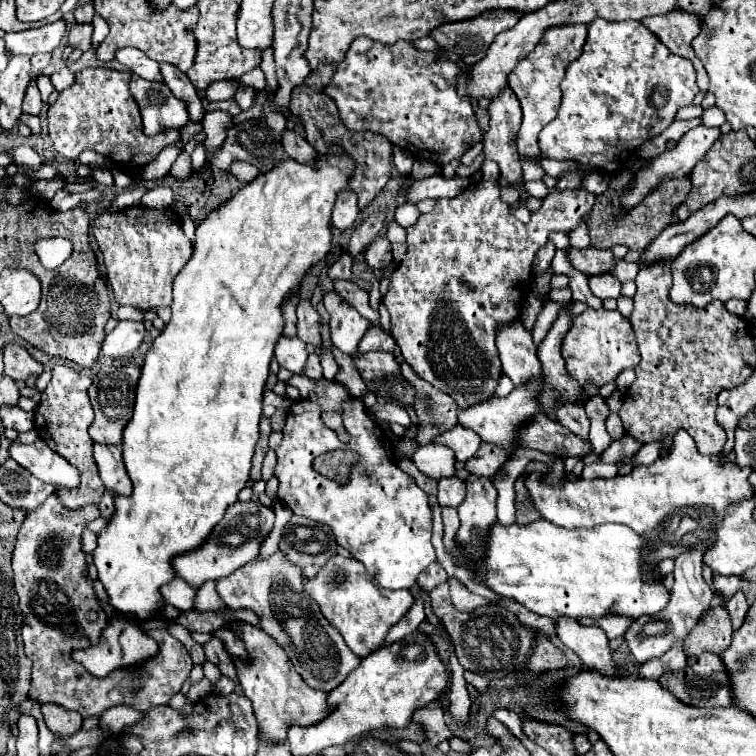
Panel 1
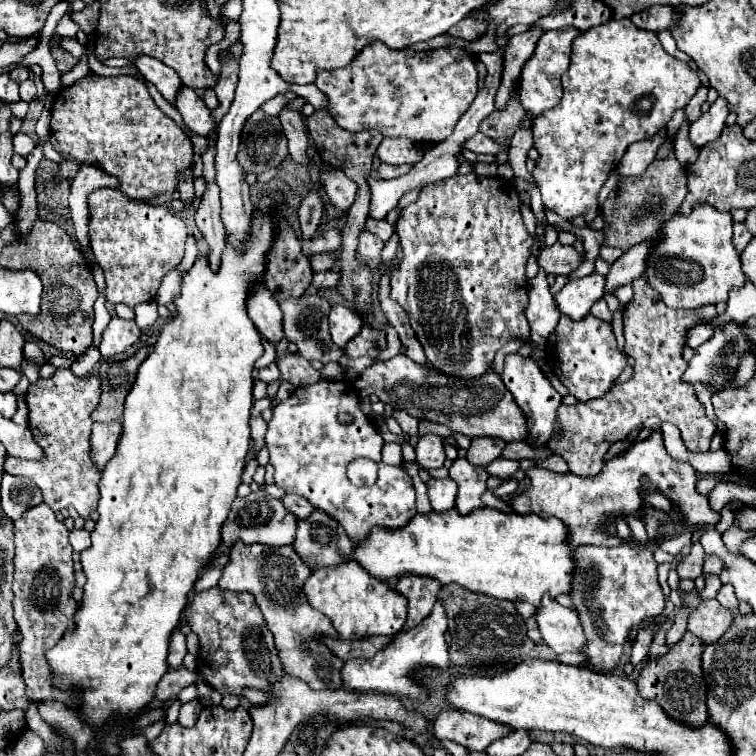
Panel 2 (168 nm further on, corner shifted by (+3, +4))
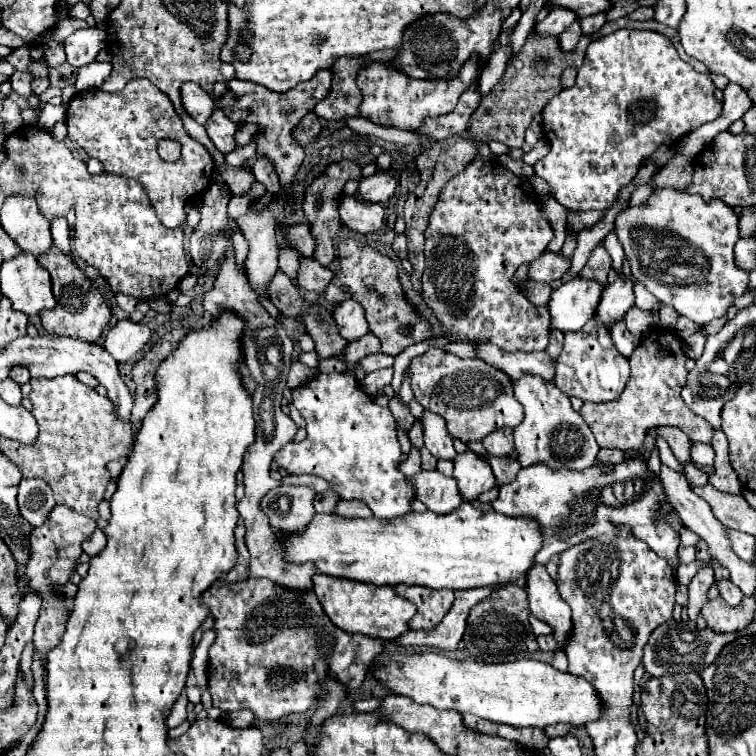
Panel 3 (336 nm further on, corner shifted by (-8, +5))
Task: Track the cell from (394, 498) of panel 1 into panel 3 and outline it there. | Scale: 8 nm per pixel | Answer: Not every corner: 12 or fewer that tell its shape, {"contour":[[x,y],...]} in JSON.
{"contour":[[347,372],[293,390],[275,462],[375,518],[413,512],[395,418]]}

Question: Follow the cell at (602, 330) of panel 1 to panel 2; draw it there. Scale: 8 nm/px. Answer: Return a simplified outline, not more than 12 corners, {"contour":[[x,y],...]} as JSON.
{"contour":[[560,317],[546,359],[582,403],[626,365],[612,325]]}

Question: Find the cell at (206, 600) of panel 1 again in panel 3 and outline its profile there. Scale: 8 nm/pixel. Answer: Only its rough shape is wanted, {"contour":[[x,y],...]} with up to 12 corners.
{"contour":[[187,688],[173,704],[167,716],[169,728],[179,726],[187,718]]}

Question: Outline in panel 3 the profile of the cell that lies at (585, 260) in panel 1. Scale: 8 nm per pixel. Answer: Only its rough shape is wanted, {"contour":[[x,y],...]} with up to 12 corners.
{"contour":[[543,252],[531,262],[529,278],[553,282],[571,268],[561,252]]}

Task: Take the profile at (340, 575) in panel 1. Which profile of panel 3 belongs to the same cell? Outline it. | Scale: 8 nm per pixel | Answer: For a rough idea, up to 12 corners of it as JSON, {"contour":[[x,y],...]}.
{"contour":[[313,576],[331,622],[395,640],[415,604],[391,586]]}

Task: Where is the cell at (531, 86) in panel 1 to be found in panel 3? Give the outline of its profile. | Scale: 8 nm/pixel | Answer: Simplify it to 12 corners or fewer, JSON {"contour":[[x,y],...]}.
{"contour":[[571,24],[561,36],[559,46],[563,52],[575,50],[581,28]]}

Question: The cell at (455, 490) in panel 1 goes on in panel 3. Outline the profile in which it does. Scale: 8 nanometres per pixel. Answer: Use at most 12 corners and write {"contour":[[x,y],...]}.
{"contour":[[437,470],[413,478],[417,496],[435,514],[463,504],[455,478]]}

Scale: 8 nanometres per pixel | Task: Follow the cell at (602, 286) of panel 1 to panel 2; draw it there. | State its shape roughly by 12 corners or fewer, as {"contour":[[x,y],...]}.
{"contour":[[604,277],[568,281],[554,295],[562,315],[580,321],[604,295]]}

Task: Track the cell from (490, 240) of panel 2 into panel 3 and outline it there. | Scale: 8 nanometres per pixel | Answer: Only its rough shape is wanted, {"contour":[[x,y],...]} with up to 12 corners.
{"contour":[[481,156],[425,228],[449,342],[547,348],[513,274],[553,238],[529,178]]}

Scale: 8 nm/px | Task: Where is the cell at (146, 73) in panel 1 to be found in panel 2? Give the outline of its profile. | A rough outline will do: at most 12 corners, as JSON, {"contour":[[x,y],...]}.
{"contour":[[140,57],[136,69],[170,105],[182,81],[154,57]]}

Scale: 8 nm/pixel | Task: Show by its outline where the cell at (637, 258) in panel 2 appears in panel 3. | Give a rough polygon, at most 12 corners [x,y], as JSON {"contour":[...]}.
{"contour":[[619,274],[605,286],[595,318],[623,320],[633,306],[633,282]]}

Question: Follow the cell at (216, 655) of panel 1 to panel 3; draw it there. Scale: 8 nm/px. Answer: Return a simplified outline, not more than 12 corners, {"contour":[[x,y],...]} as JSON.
{"contour":[[235,710],[229,714],[229,724],[237,728],[255,720],[251,710]]}

